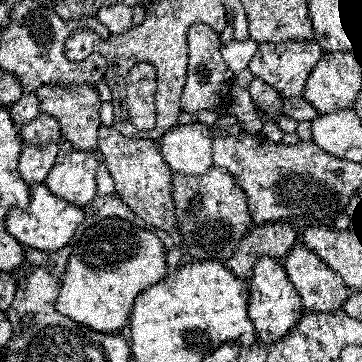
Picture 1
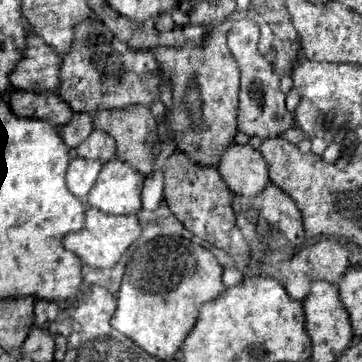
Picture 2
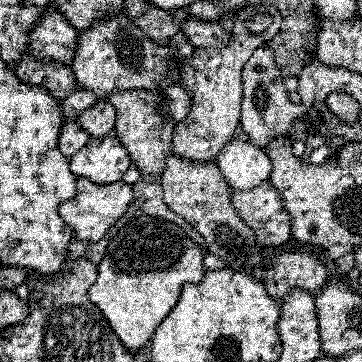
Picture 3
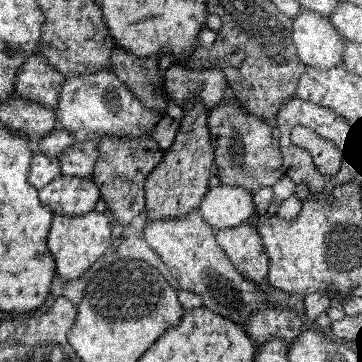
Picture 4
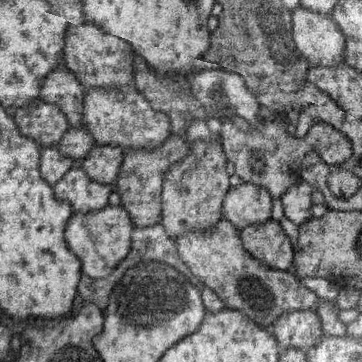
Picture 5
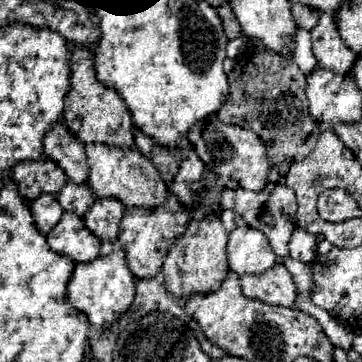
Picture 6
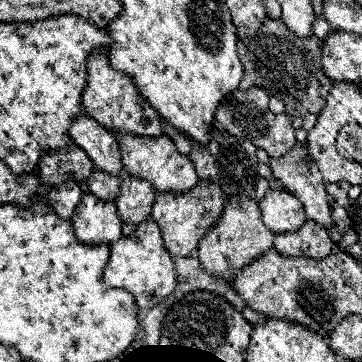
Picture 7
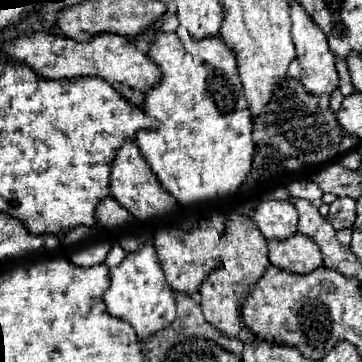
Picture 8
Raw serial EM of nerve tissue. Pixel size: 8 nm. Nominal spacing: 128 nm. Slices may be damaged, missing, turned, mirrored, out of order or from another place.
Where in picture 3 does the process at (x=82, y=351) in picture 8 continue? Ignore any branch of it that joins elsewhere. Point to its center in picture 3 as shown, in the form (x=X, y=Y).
(x=4, y=180)

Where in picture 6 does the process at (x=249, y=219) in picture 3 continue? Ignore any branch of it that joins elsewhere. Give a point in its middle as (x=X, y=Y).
(x=275, y=286)

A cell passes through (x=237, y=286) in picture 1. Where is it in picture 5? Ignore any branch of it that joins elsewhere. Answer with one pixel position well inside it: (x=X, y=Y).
(x=231, y=360)

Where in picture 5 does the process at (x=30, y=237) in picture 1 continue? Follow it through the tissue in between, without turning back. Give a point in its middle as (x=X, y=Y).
(x=101, y=239)

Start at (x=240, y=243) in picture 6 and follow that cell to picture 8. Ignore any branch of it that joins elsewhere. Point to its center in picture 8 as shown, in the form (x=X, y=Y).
(x=277, y=220)

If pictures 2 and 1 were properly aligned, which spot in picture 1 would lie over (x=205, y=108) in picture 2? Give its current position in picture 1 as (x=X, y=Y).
(x=159, y=100)

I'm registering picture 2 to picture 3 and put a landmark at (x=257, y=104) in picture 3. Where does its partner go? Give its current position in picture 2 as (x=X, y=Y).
(x=259, y=119)

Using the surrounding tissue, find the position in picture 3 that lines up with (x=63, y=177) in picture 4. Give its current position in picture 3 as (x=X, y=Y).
(x=89, y=149)

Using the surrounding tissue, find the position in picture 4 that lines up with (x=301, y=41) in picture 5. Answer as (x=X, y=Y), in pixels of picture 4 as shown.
(x=307, y=63)

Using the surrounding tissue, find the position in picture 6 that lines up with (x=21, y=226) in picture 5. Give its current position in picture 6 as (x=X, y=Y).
(x=18, y=270)

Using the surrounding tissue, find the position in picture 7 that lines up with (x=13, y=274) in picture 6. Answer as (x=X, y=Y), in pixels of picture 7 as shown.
(x=45, y=255)

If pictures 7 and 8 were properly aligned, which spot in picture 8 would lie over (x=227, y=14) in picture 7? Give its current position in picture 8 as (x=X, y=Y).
(x=239, y=60)

